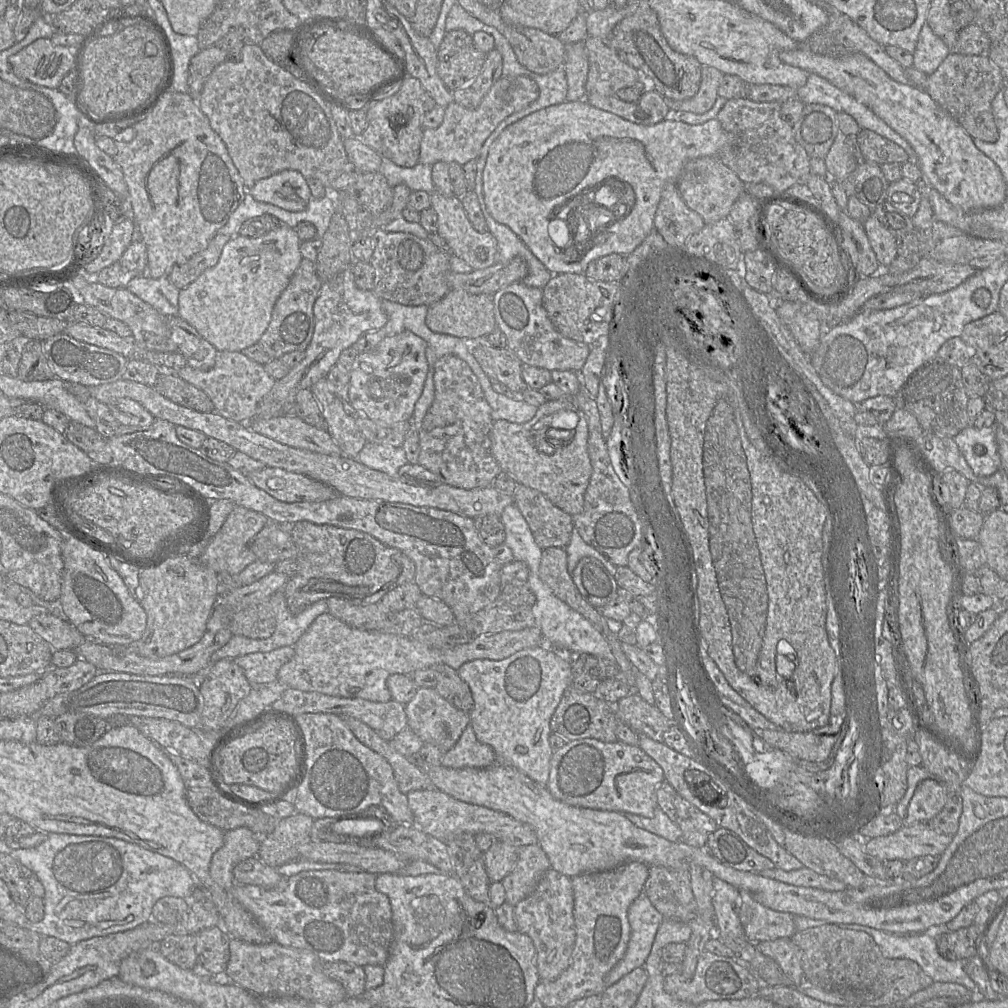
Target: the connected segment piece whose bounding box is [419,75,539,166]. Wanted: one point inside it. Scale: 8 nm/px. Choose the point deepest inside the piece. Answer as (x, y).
(459, 138)

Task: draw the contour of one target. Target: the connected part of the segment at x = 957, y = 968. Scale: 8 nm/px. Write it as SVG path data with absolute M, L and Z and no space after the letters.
M837 924L840 928L868 933L879 946L886 958L909 959L916 962L934 982L950 982L965 986L976 996L976 984L963 969L962 960L947 960L943 958L937 948L936 937L933 934L895 934L877 930L860 924Z

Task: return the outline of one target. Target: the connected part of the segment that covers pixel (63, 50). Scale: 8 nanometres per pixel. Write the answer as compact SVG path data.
M39 38L11 55L8 62L21 80L58 89L63 77L73 70L74 58L71 48Z

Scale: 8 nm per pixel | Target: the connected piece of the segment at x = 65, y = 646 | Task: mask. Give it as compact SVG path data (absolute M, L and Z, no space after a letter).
M50 613L34 616L28 626L49 643L53 650L74 650L85 640L85 636L74 625Z

